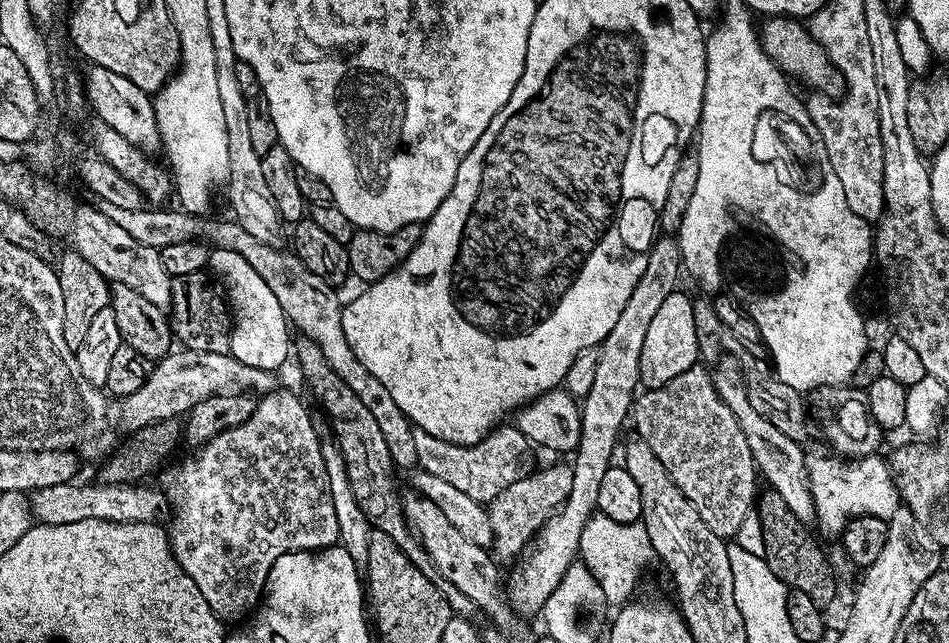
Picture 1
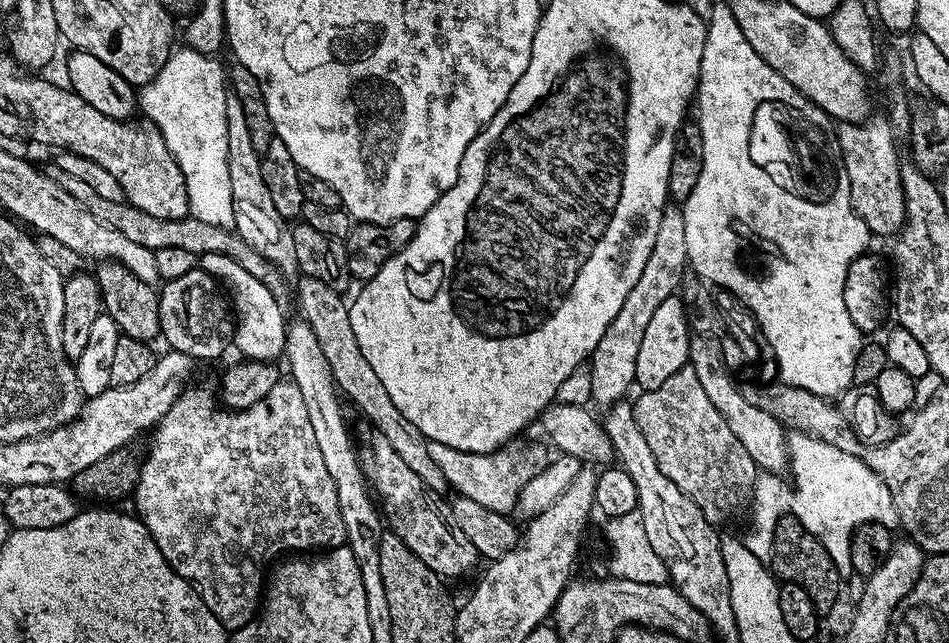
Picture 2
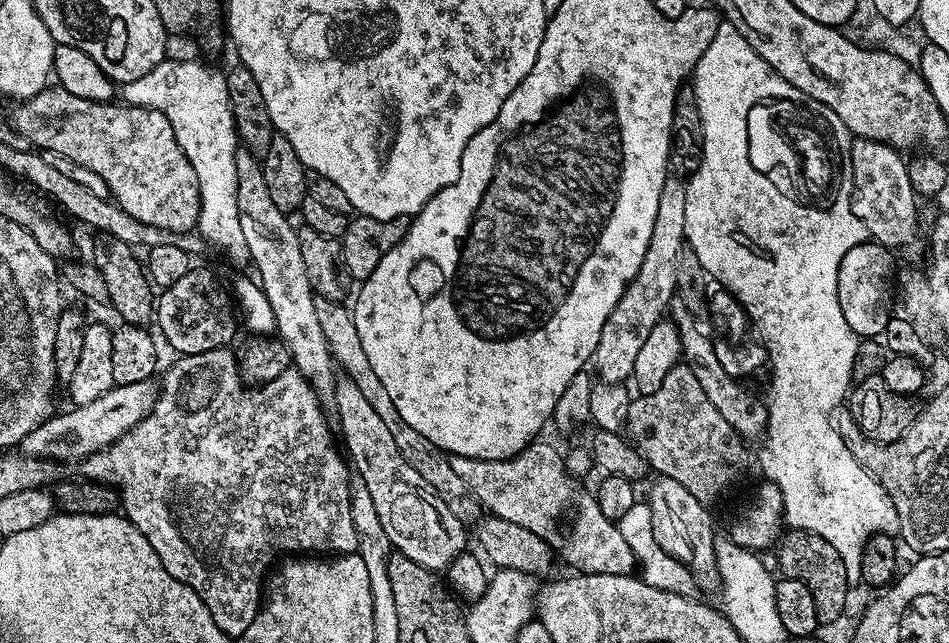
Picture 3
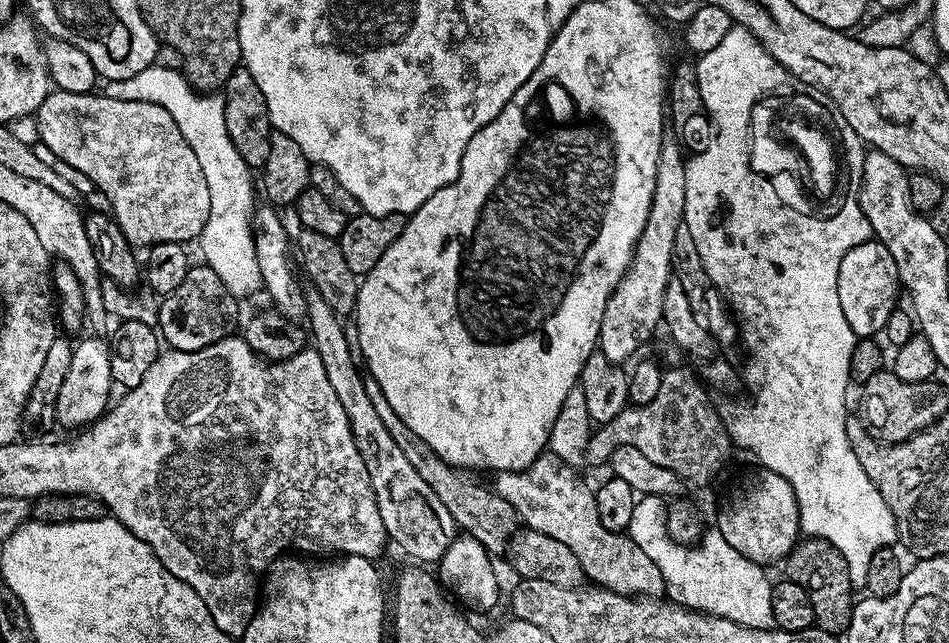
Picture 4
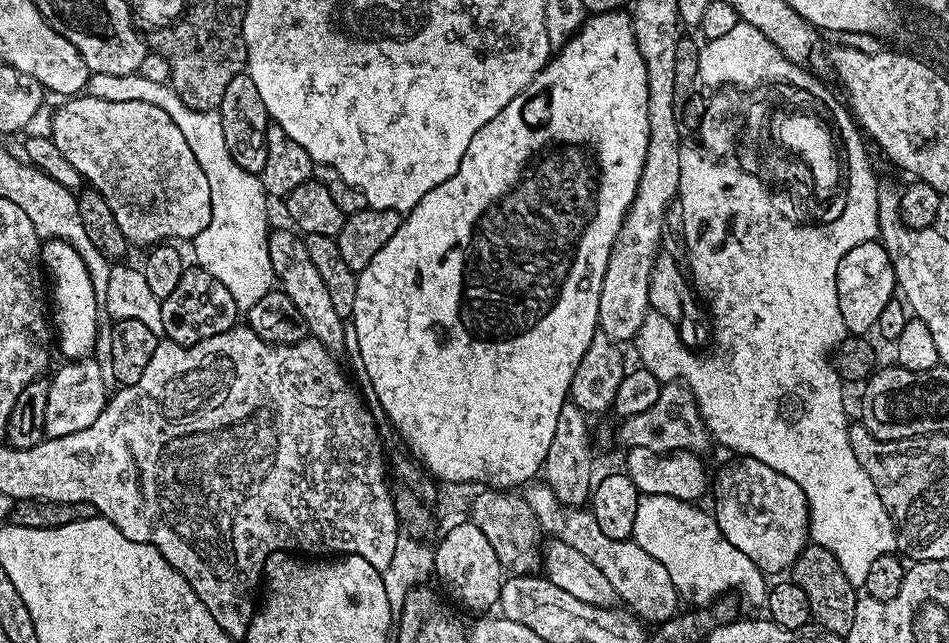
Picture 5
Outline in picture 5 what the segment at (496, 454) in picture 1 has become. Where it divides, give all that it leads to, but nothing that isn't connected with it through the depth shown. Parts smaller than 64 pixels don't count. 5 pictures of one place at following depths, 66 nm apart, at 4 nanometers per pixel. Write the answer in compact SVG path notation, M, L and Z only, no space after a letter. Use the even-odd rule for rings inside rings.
M536 482L528 490L526 499L530 510L536 515L539 527L567 545L574 546L583 557L590 558L590 562L598 566L610 586L614 586L614 594L621 605L627 606L643 621L650 620L655 626L663 625L677 615L676 607L681 607L682 601L676 593L674 582L670 582L670 573L666 566L662 566L662 562L658 562L658 558L650 558L650 554L646 554L646 550L642 550L642 546L638 546L631 538L606 538L592 511L584 506L561 504L547 484Z

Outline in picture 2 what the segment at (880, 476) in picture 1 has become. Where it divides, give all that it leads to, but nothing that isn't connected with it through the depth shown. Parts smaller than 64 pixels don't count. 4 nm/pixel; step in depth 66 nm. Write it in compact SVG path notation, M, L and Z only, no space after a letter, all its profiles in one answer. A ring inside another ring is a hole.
M796 430L787 437L788 441L788 468L792 472L792 484L796 489L792 492L792 512L791 515L822 546L826 546L826 554L832 556L834 566L840 571L841 577L848 578L853 575L852 558L850 548L852 546L852 535L864 524L887 524L889 526L897 523L898 517L894 498L890 498L890 490L878 474L866 466L866 462L858 456L846 454L846 450L838 450L838 446L830 446L830 442L824 442L816 436L803 430Z

